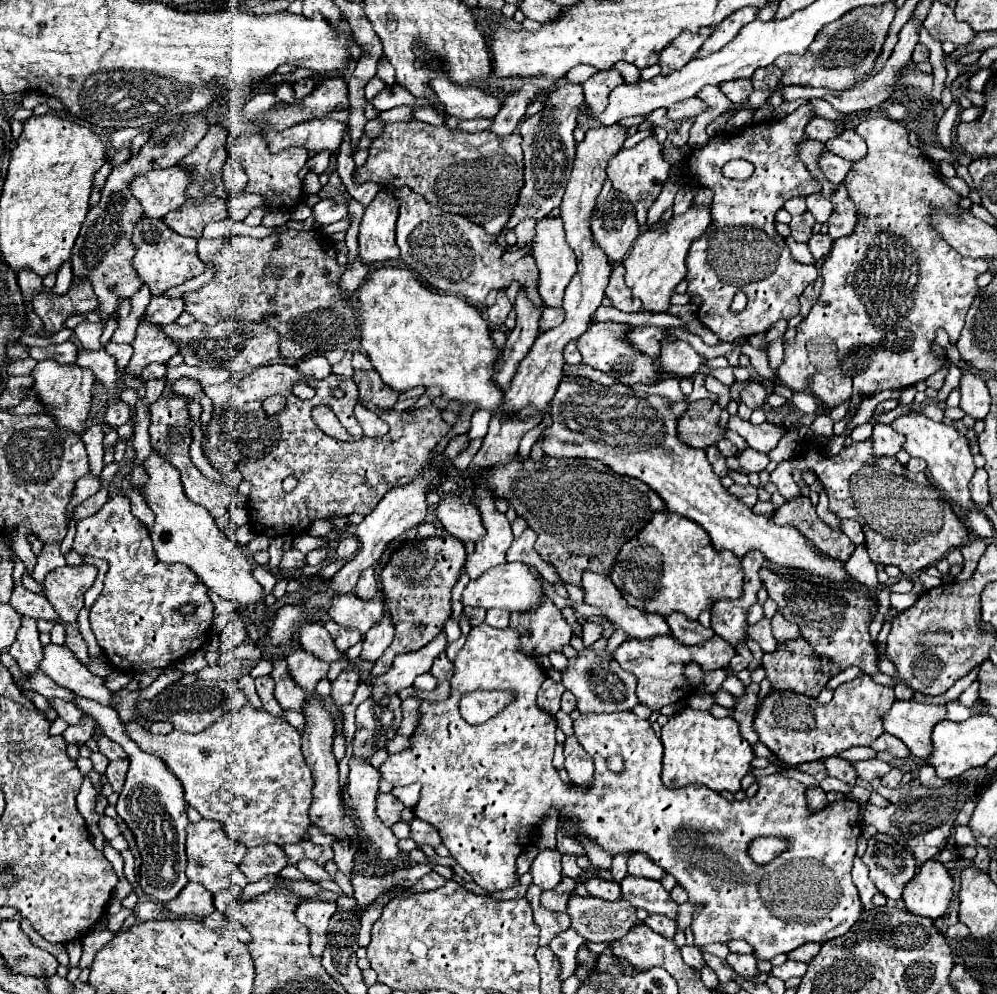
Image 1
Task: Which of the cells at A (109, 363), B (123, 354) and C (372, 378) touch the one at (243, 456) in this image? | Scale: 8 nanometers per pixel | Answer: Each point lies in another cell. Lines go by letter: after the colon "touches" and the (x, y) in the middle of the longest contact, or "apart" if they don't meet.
A: apart
B: apart
C: touches (377, 405)

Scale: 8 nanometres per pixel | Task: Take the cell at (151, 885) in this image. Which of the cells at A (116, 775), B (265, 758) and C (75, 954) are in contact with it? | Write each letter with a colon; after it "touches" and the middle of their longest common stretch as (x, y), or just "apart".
A: touches (125, 780)
B: touches (163, 764)
C: apart

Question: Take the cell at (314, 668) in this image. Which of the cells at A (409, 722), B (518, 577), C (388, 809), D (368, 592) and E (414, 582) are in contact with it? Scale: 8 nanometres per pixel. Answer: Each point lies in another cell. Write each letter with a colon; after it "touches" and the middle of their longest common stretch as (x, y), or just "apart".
A: apart
B: apart
C: apart
D: apart
E: apart

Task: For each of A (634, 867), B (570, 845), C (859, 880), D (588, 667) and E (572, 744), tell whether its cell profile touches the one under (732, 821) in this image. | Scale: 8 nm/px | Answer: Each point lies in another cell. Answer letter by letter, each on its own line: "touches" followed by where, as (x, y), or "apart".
A: touches (650, 859)
B: touches (566, 834)
C: touches (854, 884)
D: touches (606, 713)
E: touches (592, 761)

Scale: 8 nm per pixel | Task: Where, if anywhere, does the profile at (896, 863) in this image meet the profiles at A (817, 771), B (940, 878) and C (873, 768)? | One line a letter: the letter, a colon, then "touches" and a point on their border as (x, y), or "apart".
A: apart
B: touches (907, 883)
C: apart

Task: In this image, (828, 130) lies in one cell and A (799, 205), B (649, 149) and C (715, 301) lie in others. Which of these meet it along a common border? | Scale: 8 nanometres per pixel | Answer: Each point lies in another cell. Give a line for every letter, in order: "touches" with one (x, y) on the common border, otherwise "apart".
A: apart
B: apart
C: touches (805, 126)

